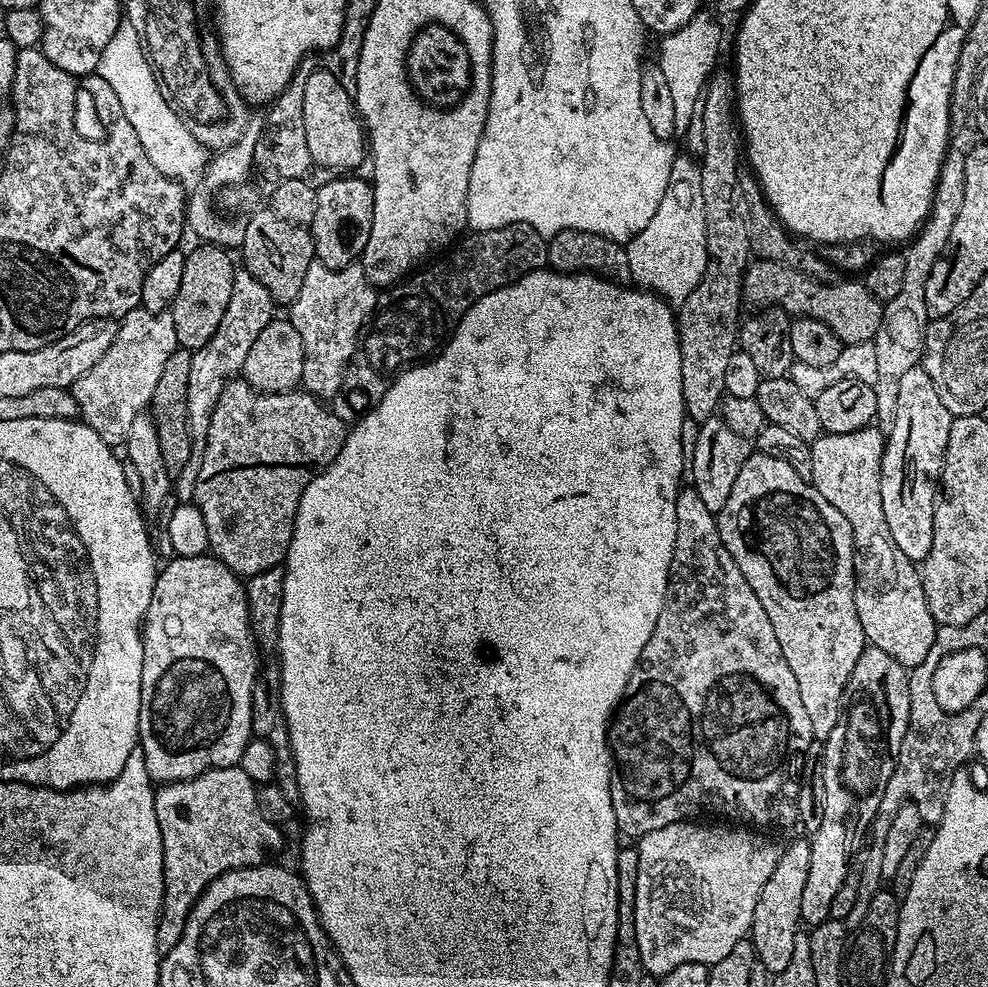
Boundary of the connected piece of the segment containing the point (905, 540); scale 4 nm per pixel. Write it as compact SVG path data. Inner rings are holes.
M922 366L911 368L910 371L902 377L902 382L898 385L898 410L894 410L894 426L887 429L886 432L884 453L882 454L882 466L880 467L880 489L882 490L882 511L886 513L886 526L890 526L890 535L894 537L894 543L898 546L898 550L902 550L902 554L906 554L906 558L910 558L913 562L923 562L926 558L926 554L930 554L930 542L934 542L934 514L936 513L938 503L938 485L942 480L946 442L950 438L950 426L952 425L953 419L952 412L946 410L946 406L942 406L940 392L934 386L930 374L926 374L926 370Z

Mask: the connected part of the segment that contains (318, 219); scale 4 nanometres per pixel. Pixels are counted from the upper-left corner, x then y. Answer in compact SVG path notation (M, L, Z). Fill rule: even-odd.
M340 174L337 180L328 180L316 188L318 210L314 210L314 218L310 225L315 259L328 268L344 268L348 264L359 261L364 253L366 238L370 238L370 222L374 222L374 190L367 179L359 180L356 174Z

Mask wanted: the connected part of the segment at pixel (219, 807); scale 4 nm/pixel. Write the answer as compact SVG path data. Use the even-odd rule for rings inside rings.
M243 767L211 768L189 780L161 784L155 789L156 801L154 814L159 812L204 812L204 828L206 828L206 880L200 886L198 894L162 894L162 906L158 918L158 950L160 953L174 950L178 946L178 938L182 938L182 930L188 921L190 910L198 902L200 895L210 886L210 882L217 880L235 868L257 868L259 864L269 859L268 852L276 852L280 848L281 829L270 819L262 814L259 805L259 791L257 785L252 785L252 780L243 772Z

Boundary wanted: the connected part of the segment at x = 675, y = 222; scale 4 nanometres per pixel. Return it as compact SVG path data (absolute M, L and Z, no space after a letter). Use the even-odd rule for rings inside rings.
M678 154L673 157L670 177L666 191L659 203L657 213L650 218L647 226L634 239L625 245L627 261L630 264L630 278L635 285L655 292L669 305L679 306L690 296L702 274L706 270L708 255L706 254L705 236L705 206L702 195L702 176L699 163L687 154Z

